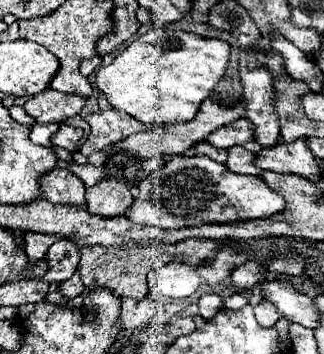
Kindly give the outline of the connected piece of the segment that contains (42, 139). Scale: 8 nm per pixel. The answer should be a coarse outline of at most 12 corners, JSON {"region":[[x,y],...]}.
{"region":[[58,123],[33,125],[31,141],[49,145]]}

